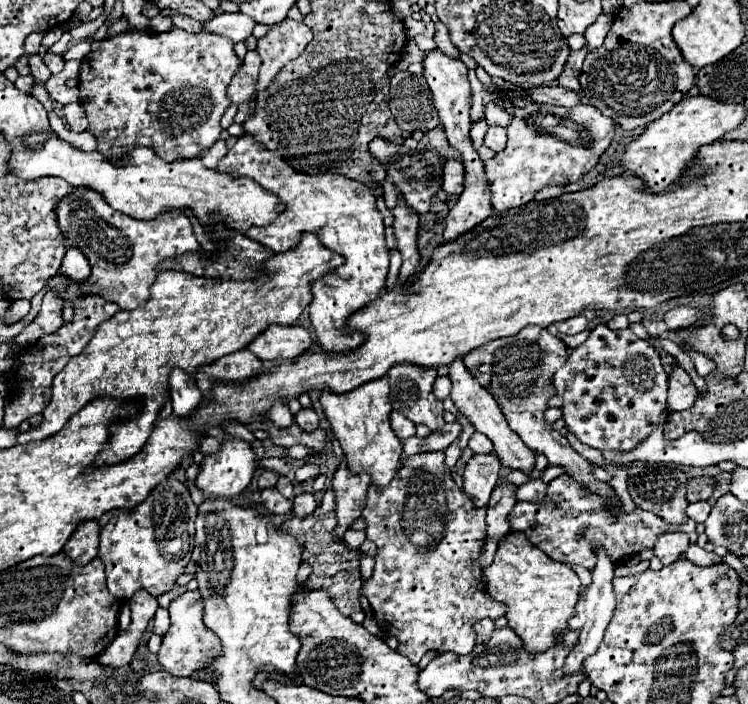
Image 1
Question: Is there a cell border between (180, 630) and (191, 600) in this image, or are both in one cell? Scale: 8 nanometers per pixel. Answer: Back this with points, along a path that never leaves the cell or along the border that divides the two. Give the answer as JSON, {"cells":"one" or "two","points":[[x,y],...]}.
{"cells":"one","points":[[181,609]]}

